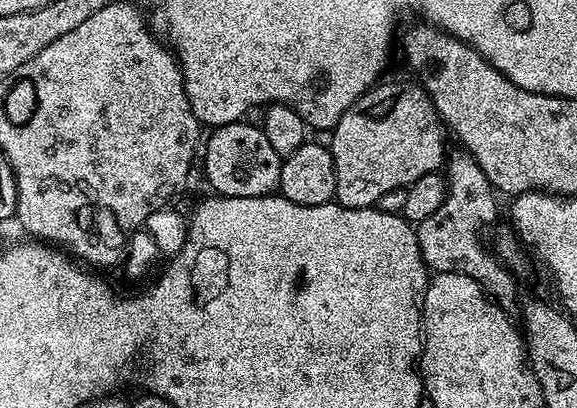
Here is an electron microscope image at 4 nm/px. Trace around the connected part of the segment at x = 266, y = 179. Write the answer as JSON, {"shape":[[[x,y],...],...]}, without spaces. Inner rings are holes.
{"shape":[[[239,122],[237,124],[219,124],[213,129],[214,132],[210,137],[205,137],[204,152],[206,148],[206,180],[211,184],[213,191],[219,196],[268,196],[277,189],[280,182],[280,170],[282,169],[282,162],[284,157],[276,154],[276,150],[272,150],[272,145],[268,143],[268,138],[263,134],[261,127],[257,123],[246,124],[247,122]]]}

